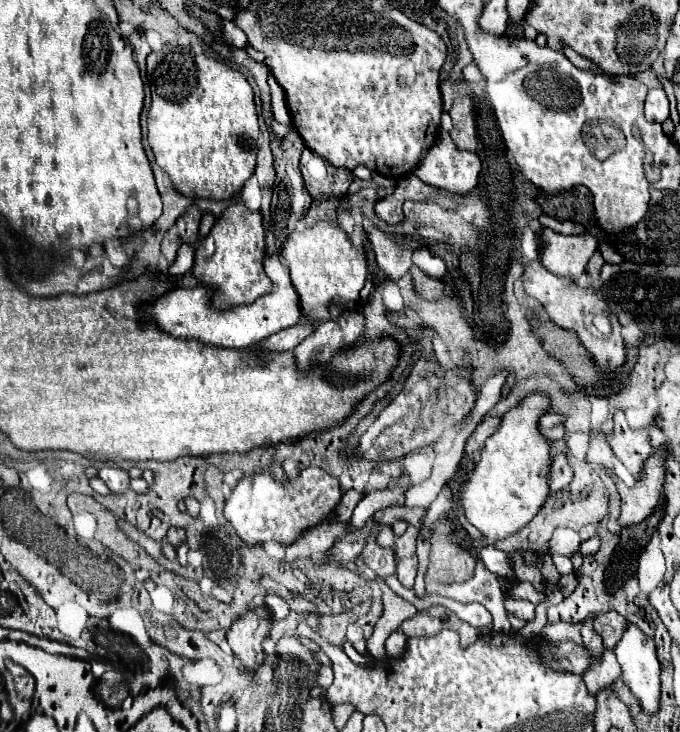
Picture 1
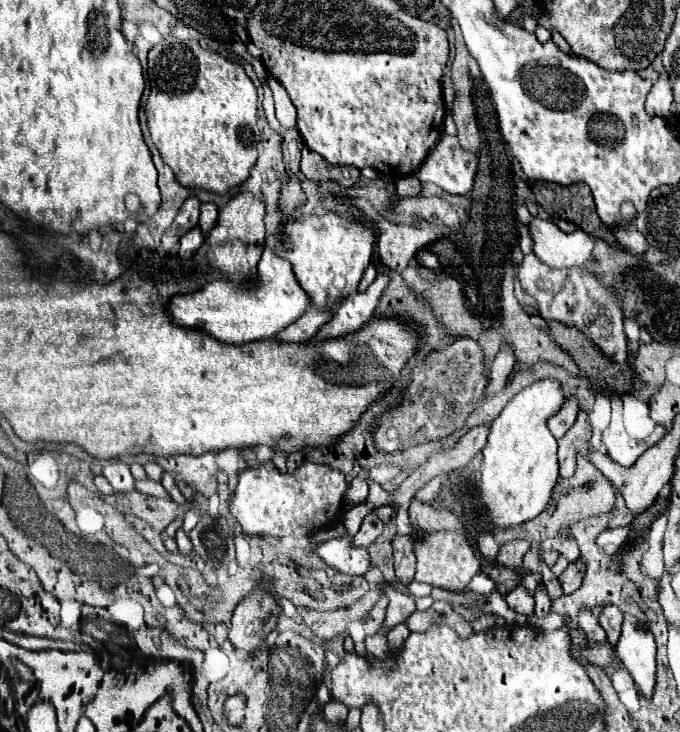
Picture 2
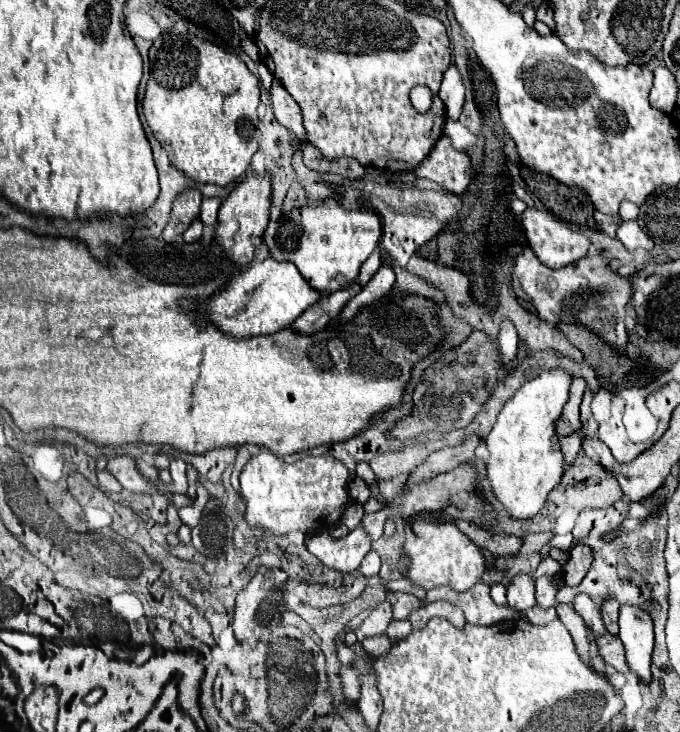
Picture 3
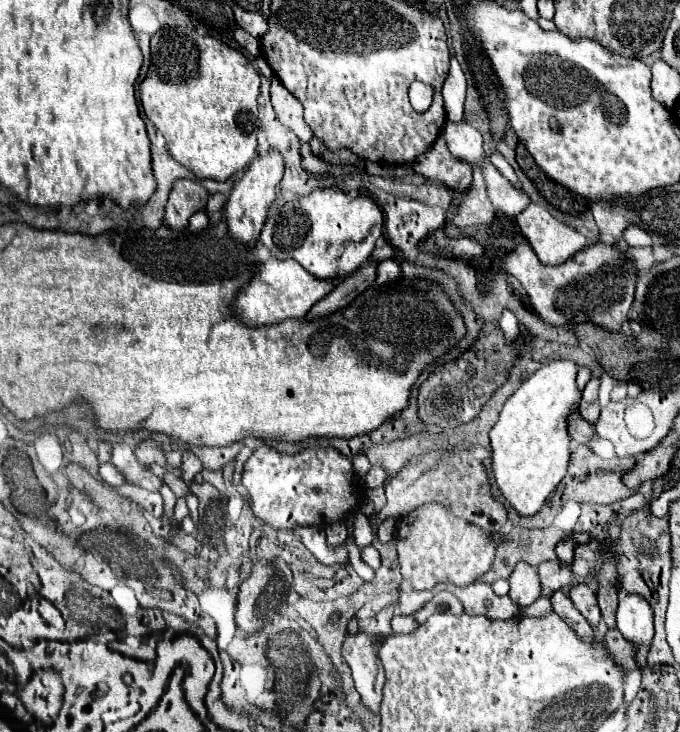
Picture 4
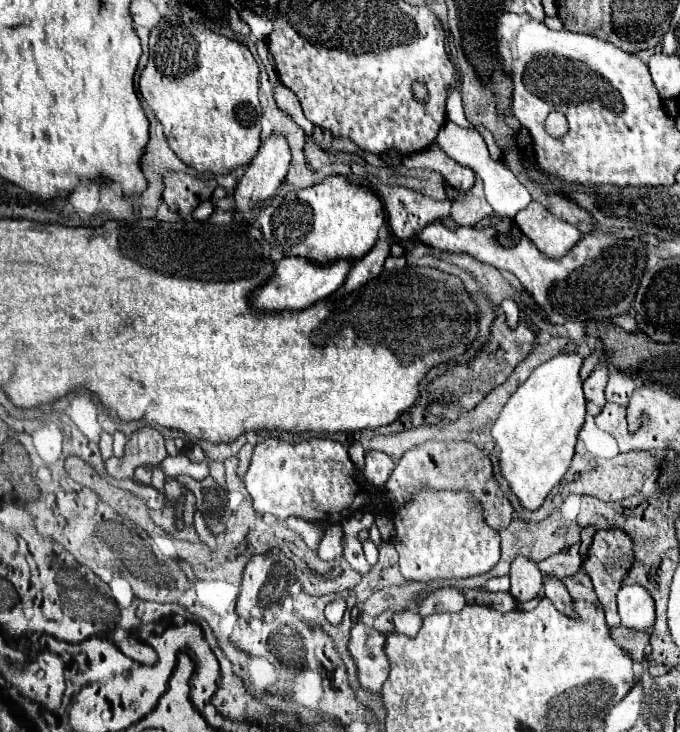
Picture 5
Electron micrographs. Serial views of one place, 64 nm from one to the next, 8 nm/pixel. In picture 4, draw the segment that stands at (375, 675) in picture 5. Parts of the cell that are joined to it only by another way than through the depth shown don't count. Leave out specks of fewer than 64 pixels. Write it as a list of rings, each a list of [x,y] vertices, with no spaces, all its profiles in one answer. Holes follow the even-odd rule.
[[[358,630],[354,636],[348,636],[344,640],[344,660],[352,668],[352,678],[356,684],[356,690],[362,696],[362,702],[372,710],[380,710],[382,700],[382,686],[386,682],[384,666],[380,662],[378,650],[380,650],[382,636],[368,634],[364,630]]]

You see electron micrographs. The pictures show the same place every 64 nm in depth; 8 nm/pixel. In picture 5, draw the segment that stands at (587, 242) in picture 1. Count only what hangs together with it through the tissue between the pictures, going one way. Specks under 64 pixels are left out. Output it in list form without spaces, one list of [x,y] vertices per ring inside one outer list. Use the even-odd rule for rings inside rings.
[[[530,202],[514,220],[546,256],[564,256],[564,252],[568,252],[568,248],[572,248],[582,236],[576,226],[552,216],[538,202]]]

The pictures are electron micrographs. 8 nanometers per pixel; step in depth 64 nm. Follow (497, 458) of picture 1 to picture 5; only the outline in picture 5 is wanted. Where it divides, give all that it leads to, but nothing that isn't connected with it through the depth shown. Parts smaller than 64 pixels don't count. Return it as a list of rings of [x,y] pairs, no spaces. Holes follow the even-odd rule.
[[[568,352],[540,364],[510,396],[492,428],[502,472],[526,510],[538,510],[542,506],[548,492],[566,474],[574,456],[578,432],[586,416],[580,378],[582,362],[584,358],[580,354]]]

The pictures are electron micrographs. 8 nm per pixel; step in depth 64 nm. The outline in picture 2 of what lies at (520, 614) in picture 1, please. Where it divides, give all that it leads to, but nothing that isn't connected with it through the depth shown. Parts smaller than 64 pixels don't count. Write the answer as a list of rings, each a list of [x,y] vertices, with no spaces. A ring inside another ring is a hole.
[[[518,584],[516,588],[512,588],[508,594],[506,594],[506,602],[512,610],[520,612],[520,614],[532,614],[534,612],[534,596],[522,586]]]

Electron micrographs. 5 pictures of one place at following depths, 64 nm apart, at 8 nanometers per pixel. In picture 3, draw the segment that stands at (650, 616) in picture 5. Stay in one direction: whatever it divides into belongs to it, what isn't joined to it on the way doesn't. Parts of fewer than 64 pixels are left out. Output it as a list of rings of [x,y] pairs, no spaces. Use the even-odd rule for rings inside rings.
[[[622,604],[618,626],[618,636],[624,642],[630,670],[634,670],[642,682],[650,682],[650,660],[654,648],[654,630],[650,614],[638,606]]]

